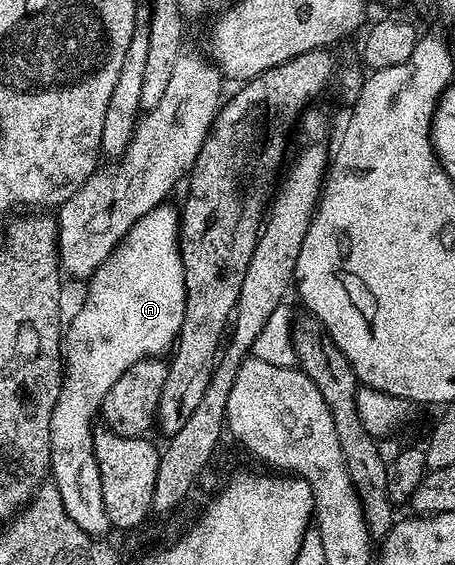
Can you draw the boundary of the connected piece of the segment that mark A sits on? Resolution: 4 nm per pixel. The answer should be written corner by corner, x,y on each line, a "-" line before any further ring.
169,206
153,207
142,219
137,220
103,261
103,265
99,265
97,272
89,276
89,292
81,308
74,313
73,320
70,323
68,320
63,335
61,392
51,413
51,483
59,489
59,497
63,497
63,509
67,509
67,517
71,517
79,529
94,537
105,537
111,531
111,524
105,514
103,489
99,486
93,457
93,418
98,418
107,389
111,389
111,385
123,377
128,367
144,359
164,356
164,351
168,352
176,344
185,320
185,270
181,260
179,211
176,206

